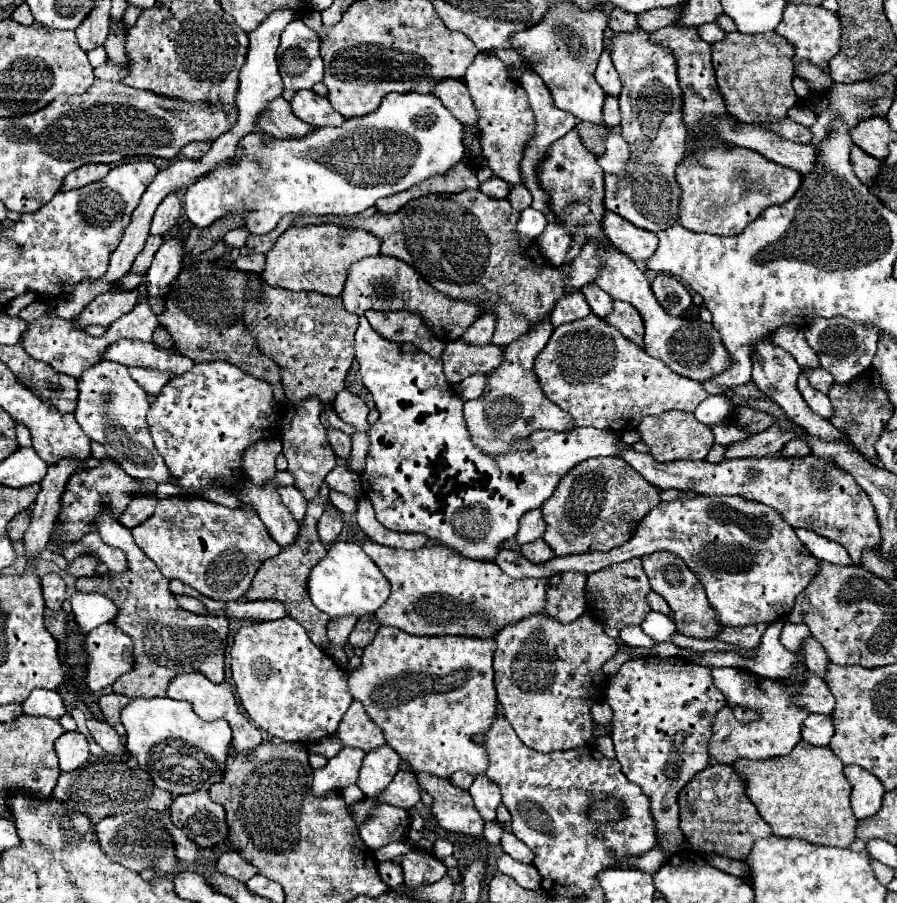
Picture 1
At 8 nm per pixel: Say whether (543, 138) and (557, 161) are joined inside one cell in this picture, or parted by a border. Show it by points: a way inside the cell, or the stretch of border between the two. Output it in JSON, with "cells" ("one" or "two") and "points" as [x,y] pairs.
{"cells":"two","points":[[550,200],[551,194],[548,191],[543,191],[542,185],[538,180],[541,163],[545,160],[554,142],[576,127]]}

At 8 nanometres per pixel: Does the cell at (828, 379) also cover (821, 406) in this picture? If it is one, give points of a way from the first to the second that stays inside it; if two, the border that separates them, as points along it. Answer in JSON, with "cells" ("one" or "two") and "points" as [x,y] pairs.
{"cells":"two","points":[[803,370],[806,373],[807,379],[810,381],[810,384],[816,390],[819,390],[820,392],[829,395]]}

